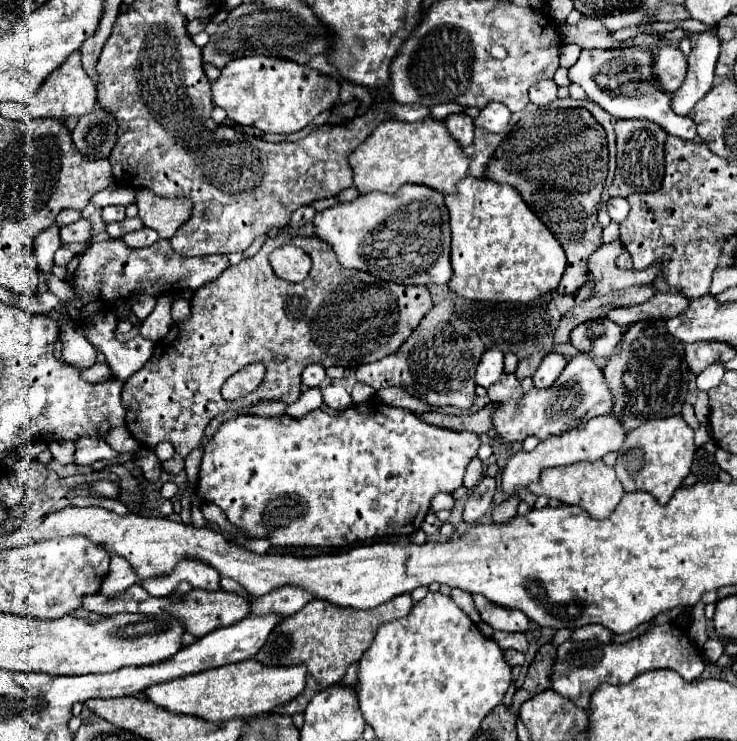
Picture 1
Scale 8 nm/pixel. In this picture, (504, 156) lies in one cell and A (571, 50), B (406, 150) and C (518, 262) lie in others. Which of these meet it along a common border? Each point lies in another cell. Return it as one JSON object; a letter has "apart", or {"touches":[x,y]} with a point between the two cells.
{"A":"apart","B":"apart","C":{"touches":[536,216]}}

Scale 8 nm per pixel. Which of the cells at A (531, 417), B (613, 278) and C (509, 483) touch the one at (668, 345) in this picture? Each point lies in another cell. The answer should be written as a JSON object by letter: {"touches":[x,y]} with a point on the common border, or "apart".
{"A":{"touches":[607,389]},"B":"apart","C":{"touches":[619,423]}}

